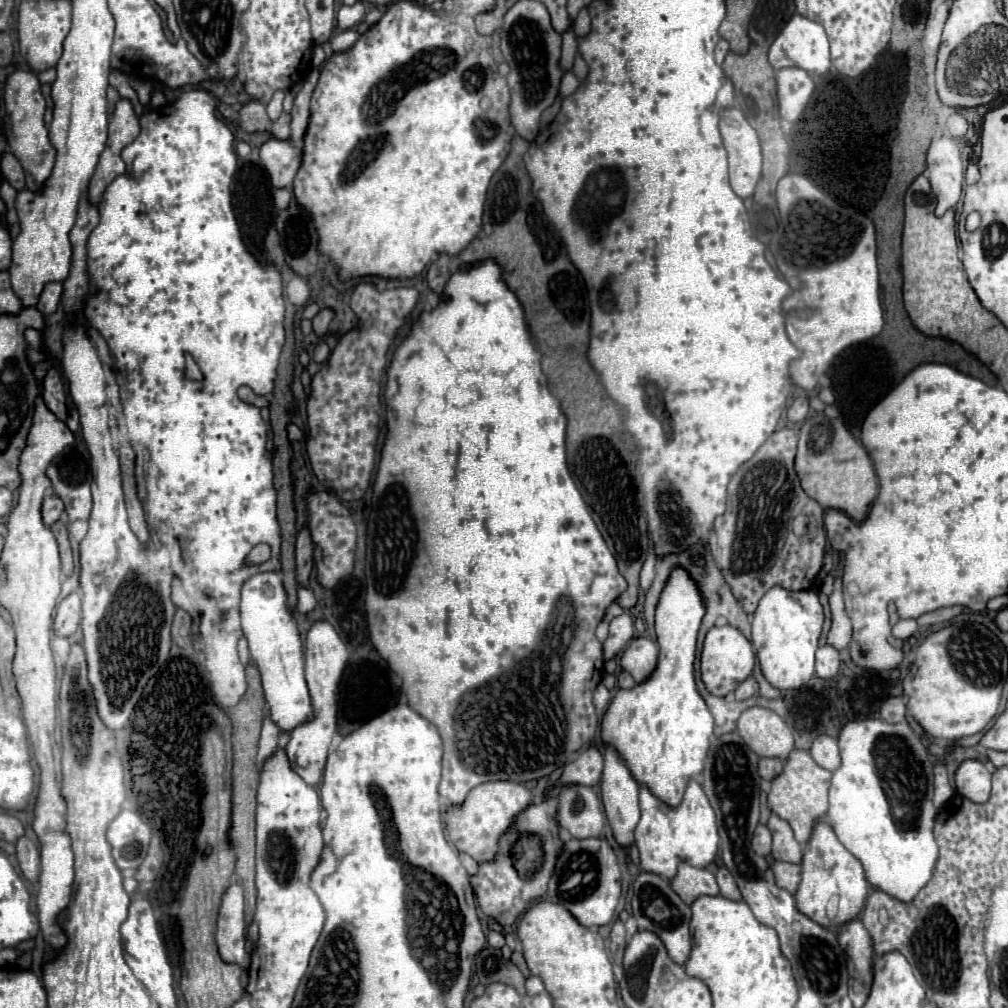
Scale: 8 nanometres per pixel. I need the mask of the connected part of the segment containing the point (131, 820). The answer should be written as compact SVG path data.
M124 810L110 824L108 842L112 844L112 856L120 870L134 870L142 864L152 838L150 826L132 810Z

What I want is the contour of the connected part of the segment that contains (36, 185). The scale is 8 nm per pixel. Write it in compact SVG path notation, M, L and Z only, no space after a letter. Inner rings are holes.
M16 70L8 78L8 86L6 86L6 118L3 121L3 128L9 149L14 152L14 156L20 160L24 168L26 188L32 192L42 192L44 182L50 178L56 160L56 150L50 144L48 126L44 122L44 110L46 110L46 102L40 92L40 82L36 74L26 70Z

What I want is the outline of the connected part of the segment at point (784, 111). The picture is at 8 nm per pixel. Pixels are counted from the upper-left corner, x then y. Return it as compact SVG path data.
M778 70L776 82L780 118L798 122L814 94L814 80L804 70Z

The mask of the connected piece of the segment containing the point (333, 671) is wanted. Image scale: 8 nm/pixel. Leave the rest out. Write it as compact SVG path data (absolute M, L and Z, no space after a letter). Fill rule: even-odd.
M326 620L314 622L312 628L306 634L306 650L304 650L304 660L306 660L306 682L308 690L314 702L314 720L308 724L302 724L292 730L290 742L286 746L286 756L294 768L294 772L310 786L314 786L326 764L326 754L328 746L336 734L336 702L338 702L338 682L342 678L342 670L346 668L348 662L348 648L336 634L334 626Z

